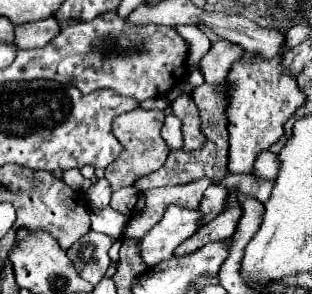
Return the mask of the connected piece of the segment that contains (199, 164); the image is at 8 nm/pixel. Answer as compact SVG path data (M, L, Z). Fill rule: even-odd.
M228 81L220 83L220 85L210 85L210 83L202 83L200 87L196 87L192 91L192 99L200 111L200 121L202 121L202 133L206 137L204 145L196 151L184 151L184 149L171 150L168 155L168 161L162 165L160 171L150 173L140 177L140 181L136 181L136 189L144 191L150 187L166 187L166 185L186 185L192 181L198 181L202 177L212 177L212 179L222 179L228 171L226 171L226 163L228 163L228 117L226 117L226 107L228 107Z

